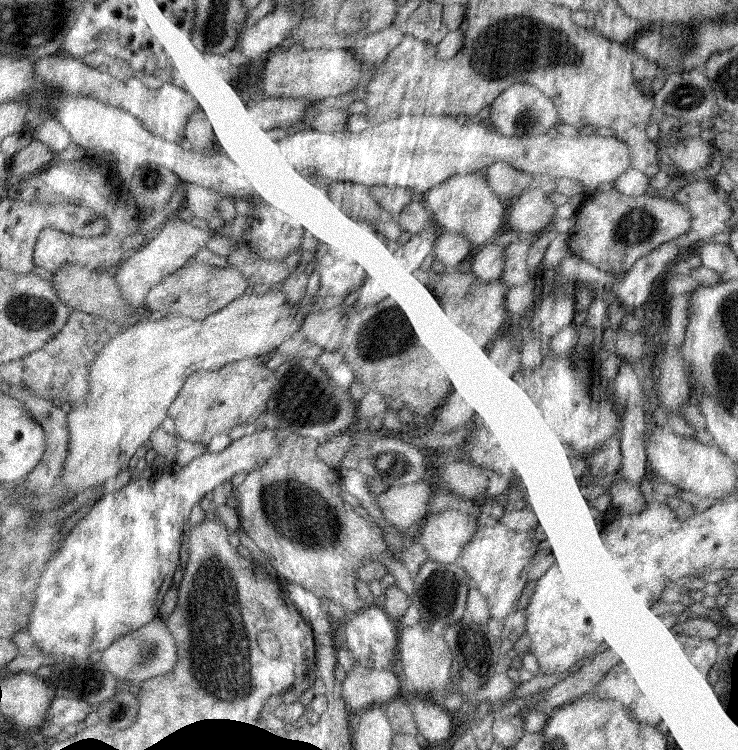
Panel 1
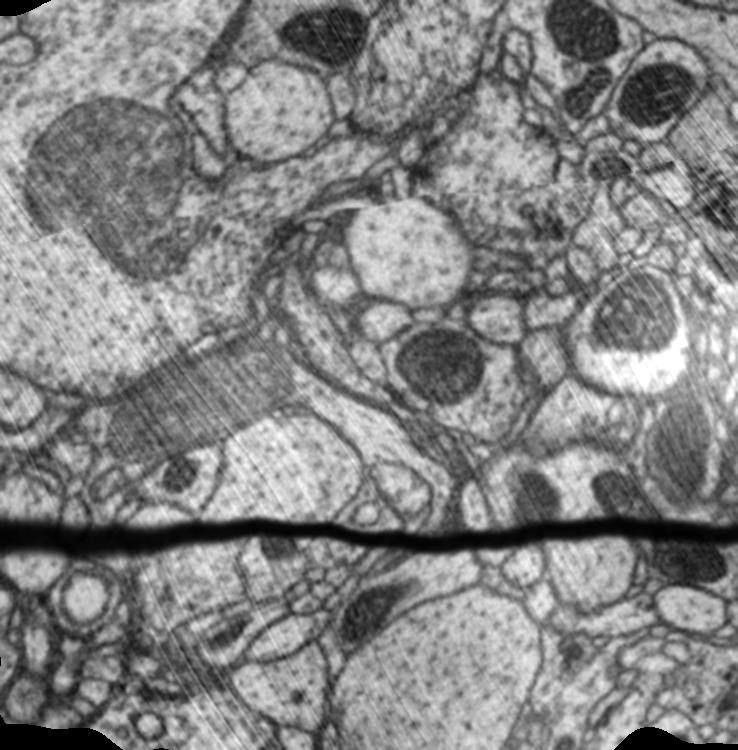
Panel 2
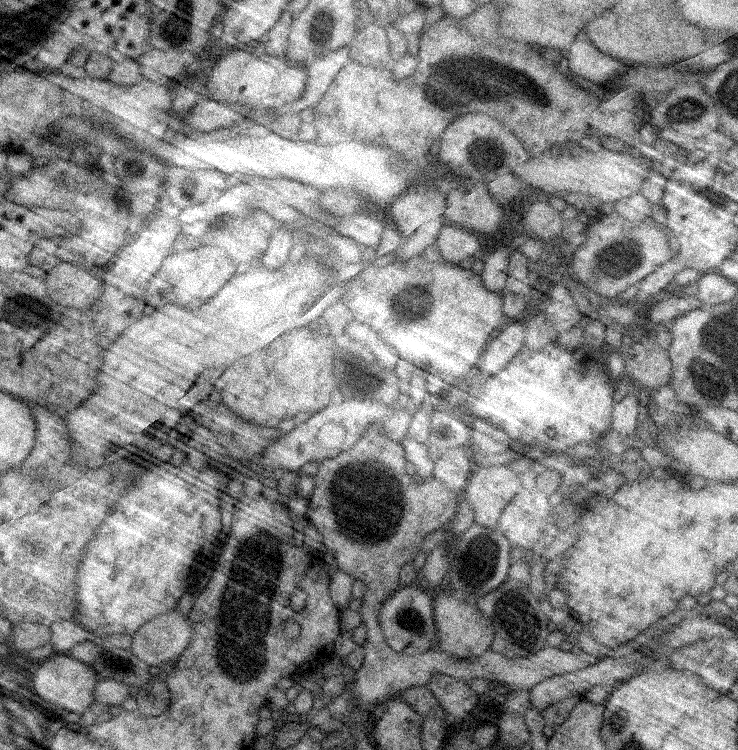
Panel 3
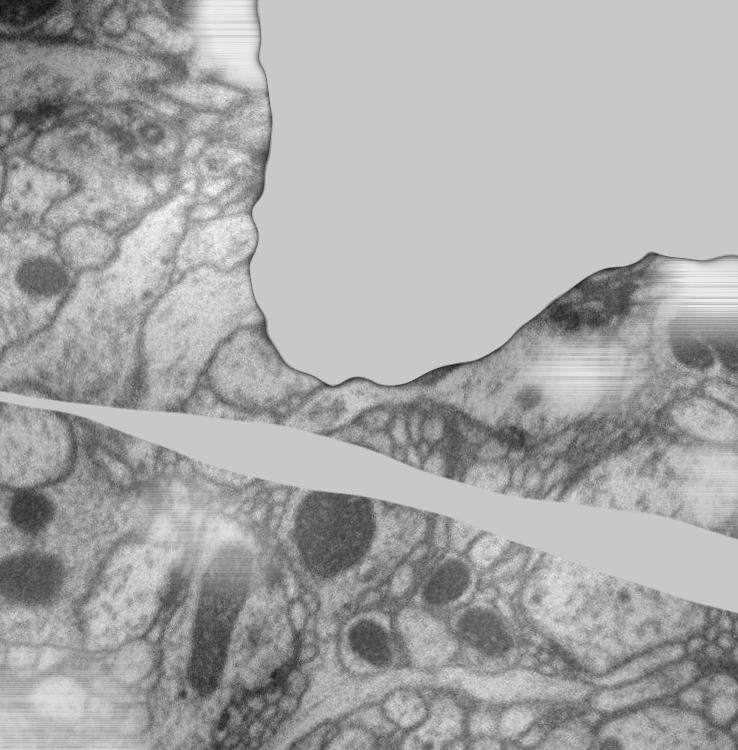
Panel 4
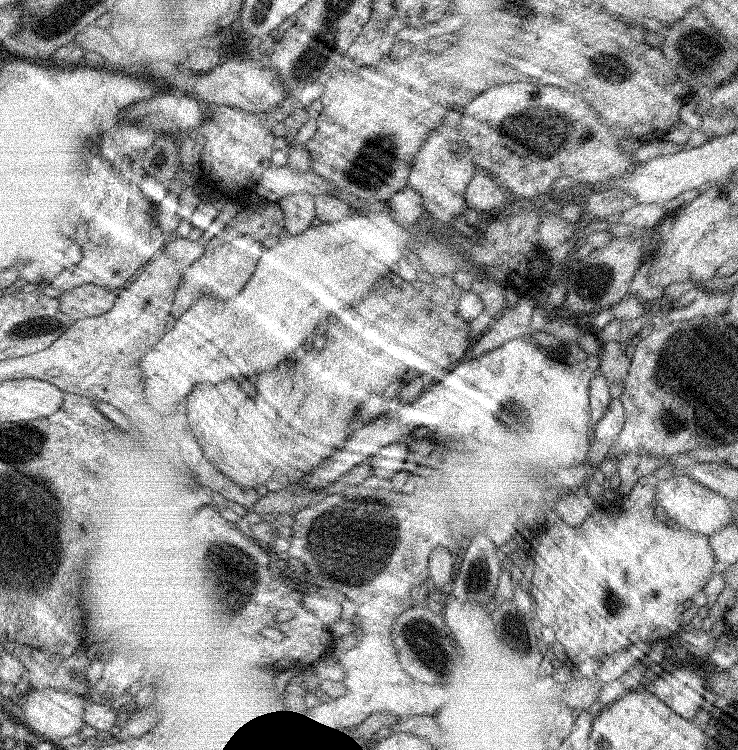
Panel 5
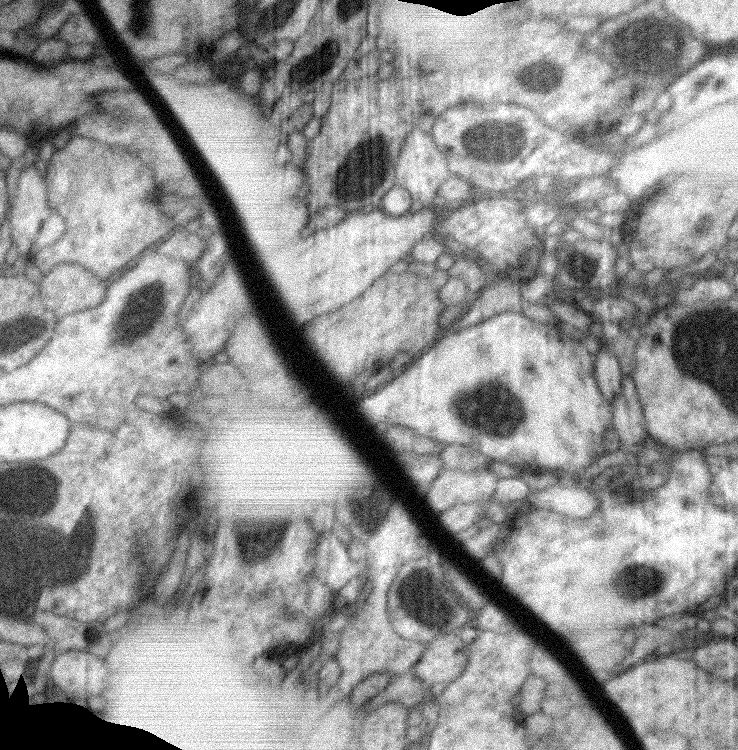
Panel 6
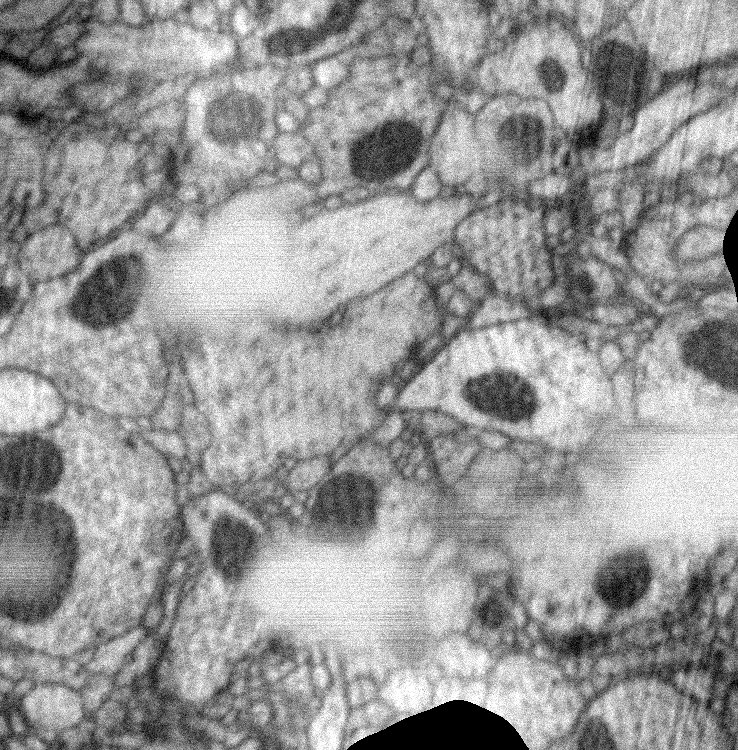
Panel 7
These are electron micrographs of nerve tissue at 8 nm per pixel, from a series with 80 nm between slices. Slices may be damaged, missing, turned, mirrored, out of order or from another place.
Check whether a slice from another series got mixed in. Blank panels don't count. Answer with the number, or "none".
2

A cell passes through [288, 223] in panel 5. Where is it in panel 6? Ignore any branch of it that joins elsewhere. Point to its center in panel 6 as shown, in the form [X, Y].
[292, 217]

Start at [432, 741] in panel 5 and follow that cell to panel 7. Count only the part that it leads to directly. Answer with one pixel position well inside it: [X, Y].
[376, 715]

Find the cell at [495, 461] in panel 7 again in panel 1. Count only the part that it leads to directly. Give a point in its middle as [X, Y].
[446, 532]

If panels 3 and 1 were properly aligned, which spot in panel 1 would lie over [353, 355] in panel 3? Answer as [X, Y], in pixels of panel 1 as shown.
[301, 384]

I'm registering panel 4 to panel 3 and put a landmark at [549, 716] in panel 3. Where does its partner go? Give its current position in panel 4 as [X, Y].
[523, 736]

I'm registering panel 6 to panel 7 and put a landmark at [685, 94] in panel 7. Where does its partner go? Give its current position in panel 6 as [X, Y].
[732, 70]

